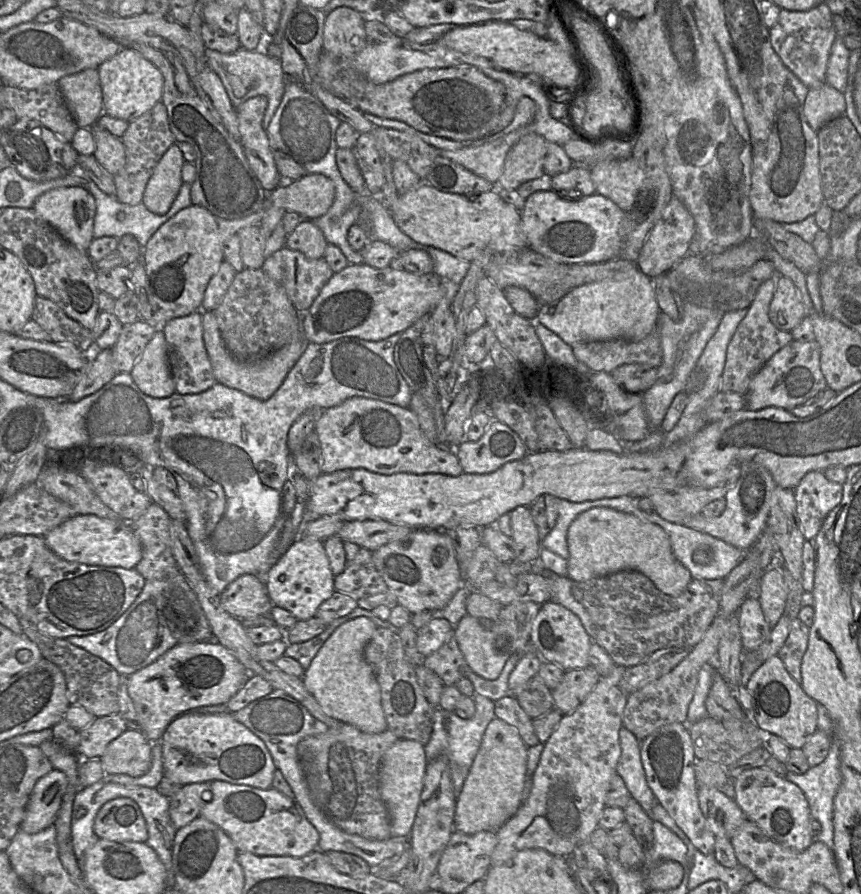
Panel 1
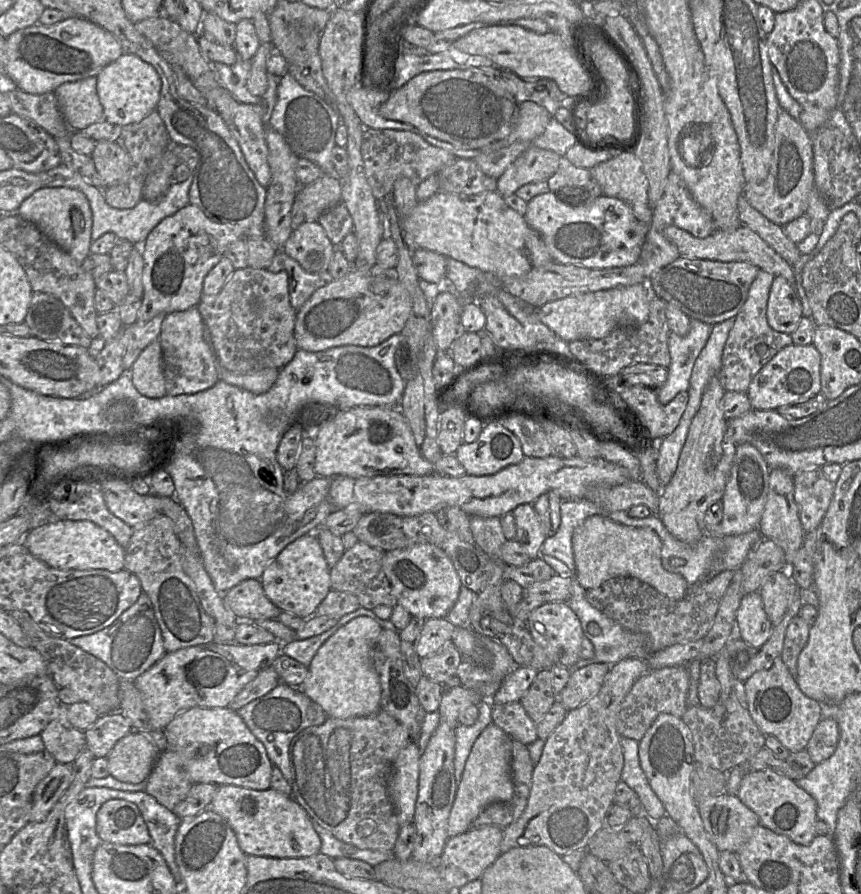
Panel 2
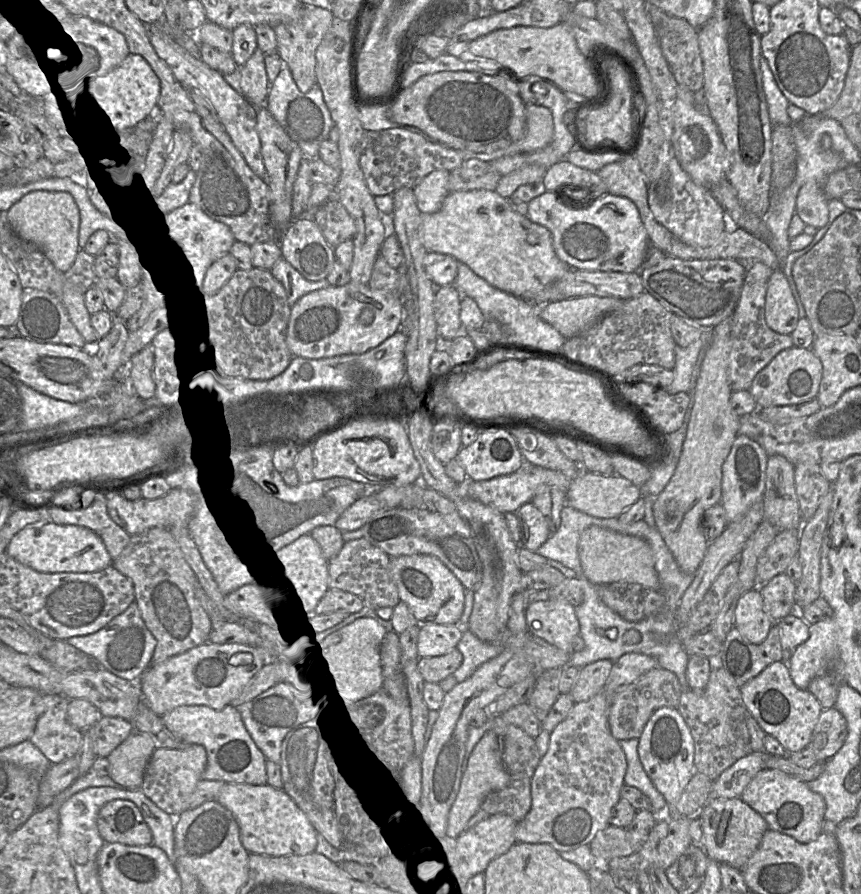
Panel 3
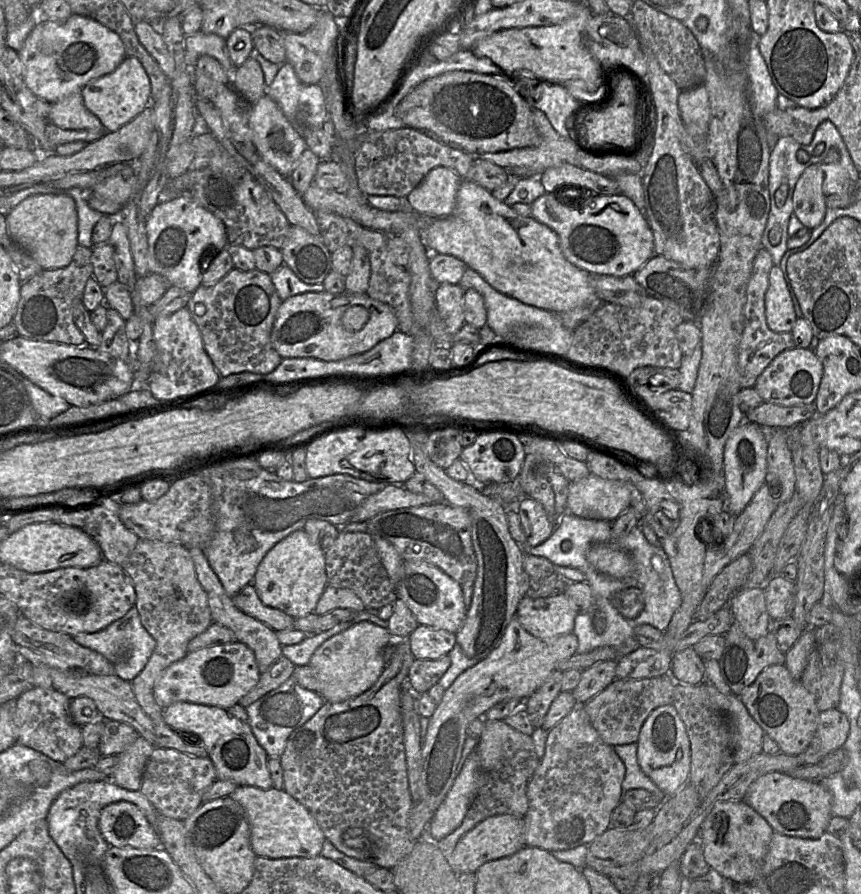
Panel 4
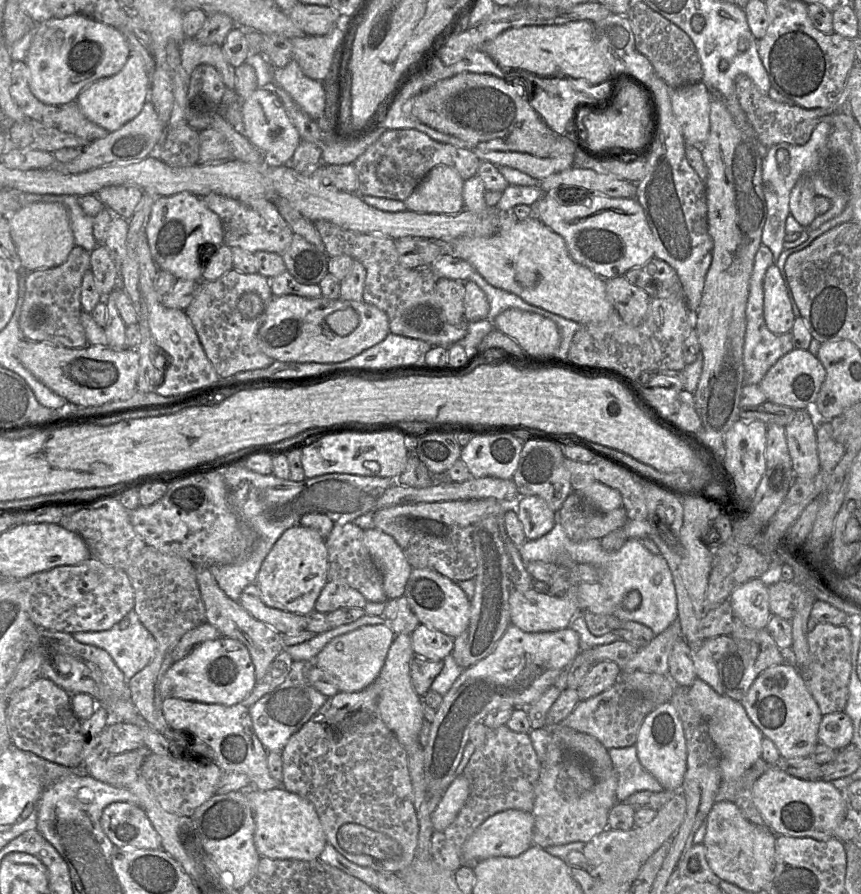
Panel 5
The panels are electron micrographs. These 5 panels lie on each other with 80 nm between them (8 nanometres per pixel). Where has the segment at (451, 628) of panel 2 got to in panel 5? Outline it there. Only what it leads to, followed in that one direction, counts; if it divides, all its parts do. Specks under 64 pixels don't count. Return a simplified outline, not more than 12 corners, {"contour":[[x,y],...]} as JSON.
{"contour":[[419,624],[411,633],[416,656],[442,661],[454,638]]}

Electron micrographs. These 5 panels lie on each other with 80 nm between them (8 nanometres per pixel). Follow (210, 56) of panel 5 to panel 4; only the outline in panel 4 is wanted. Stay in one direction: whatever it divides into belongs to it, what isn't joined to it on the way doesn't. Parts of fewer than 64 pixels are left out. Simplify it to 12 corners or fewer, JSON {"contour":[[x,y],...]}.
{"contour":[[199,30],[186,36],[193,68],[198,57],[215,58],[228,74],[236,69],[226,39]]}

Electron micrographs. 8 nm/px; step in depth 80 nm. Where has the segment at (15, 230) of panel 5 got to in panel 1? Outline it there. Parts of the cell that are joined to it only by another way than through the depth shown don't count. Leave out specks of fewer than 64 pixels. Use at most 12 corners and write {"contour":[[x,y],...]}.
{"contour":[[81,187],[49,190],[32,209],[88,250],[96,203]]}

